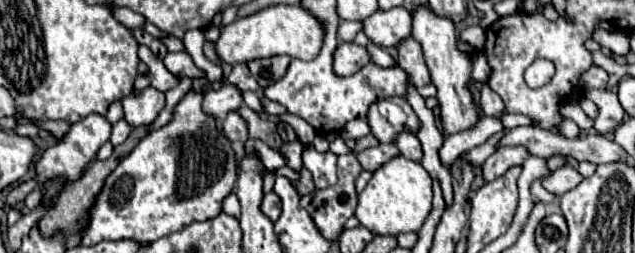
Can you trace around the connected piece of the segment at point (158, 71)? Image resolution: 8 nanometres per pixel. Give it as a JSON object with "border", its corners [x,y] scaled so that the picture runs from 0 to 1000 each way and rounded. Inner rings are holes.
{"border":[[[230,178],[217,186],[217,225],[220,225],[220,241],[227,241],[233,257],[233,296],[239,312],[239,344],[243,352],[265,360],[265,352],[280,336],[280,312],[258,265],[258,249],[252,233],[246,233],[239,217],[239,202]]]}

